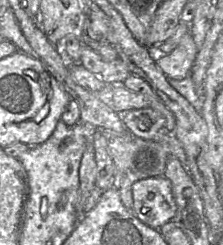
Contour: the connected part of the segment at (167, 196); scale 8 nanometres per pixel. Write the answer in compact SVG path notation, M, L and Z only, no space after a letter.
M151 177L132 186L132 212L147 226L159 229L171 221L176 213L176 203L171 182L161 177Z

